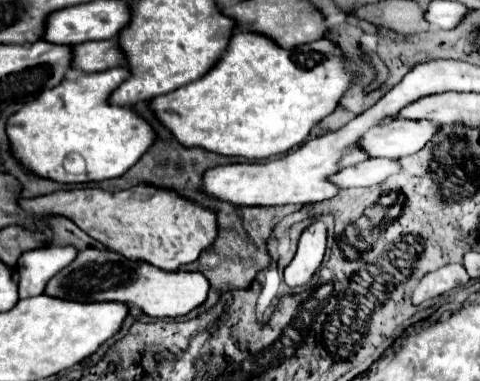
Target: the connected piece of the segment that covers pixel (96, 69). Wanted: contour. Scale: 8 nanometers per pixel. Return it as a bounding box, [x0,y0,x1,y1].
[74,39,124,73]

